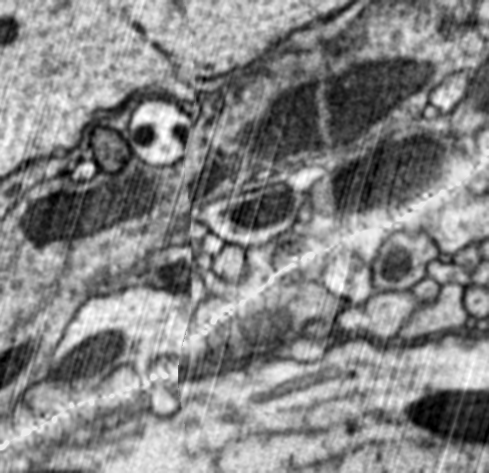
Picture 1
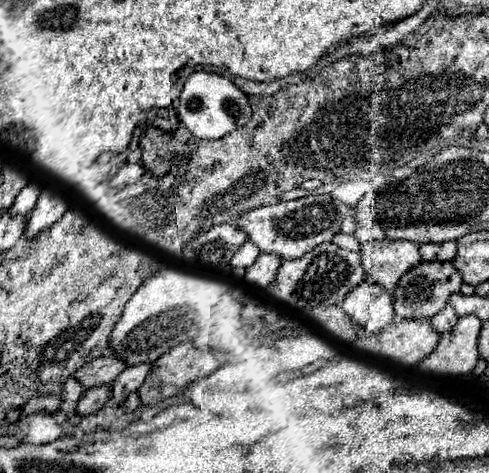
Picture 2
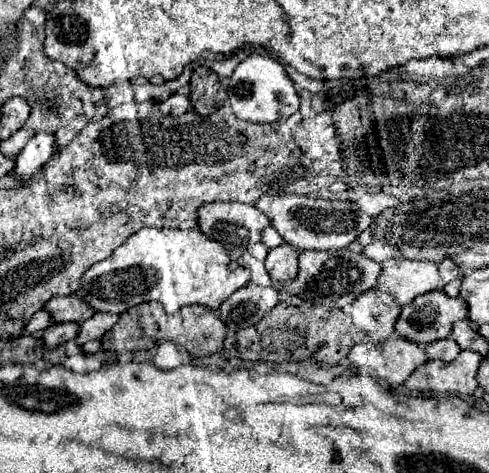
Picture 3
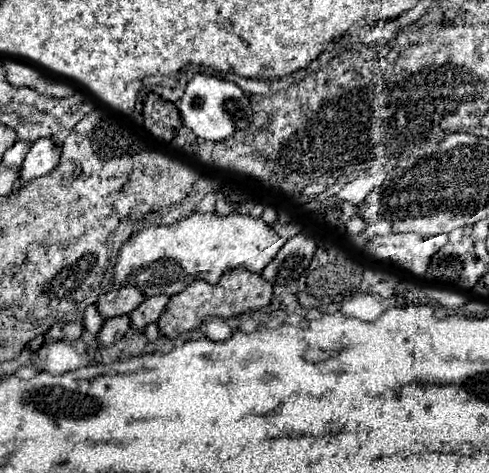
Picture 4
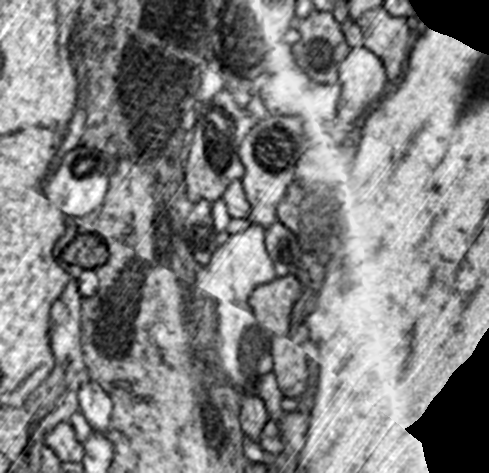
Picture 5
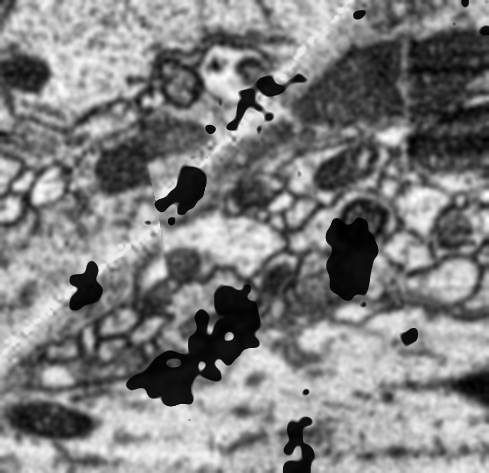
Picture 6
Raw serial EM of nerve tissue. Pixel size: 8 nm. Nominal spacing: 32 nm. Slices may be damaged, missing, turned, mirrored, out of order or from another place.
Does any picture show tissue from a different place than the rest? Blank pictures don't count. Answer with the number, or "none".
none

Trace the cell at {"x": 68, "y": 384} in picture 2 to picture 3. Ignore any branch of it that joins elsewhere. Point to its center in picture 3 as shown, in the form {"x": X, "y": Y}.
{"x": 40, "y": 321}

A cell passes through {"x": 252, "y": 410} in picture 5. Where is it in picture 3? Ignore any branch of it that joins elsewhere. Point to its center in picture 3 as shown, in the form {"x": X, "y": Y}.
{"x": 69, "y": 309}

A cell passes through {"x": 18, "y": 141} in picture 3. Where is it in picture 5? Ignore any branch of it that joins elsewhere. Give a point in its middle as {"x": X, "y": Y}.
{"x": 84, "y": 428}

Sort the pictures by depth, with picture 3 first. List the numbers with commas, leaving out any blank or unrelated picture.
3, 1, 2, 4, 6, 5

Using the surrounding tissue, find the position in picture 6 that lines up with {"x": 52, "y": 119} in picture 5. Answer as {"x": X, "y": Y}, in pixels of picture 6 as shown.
{"x": 279, "y": 21}

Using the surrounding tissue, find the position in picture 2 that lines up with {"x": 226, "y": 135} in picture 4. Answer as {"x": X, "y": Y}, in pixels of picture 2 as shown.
{"x": 224, "y": 134}

